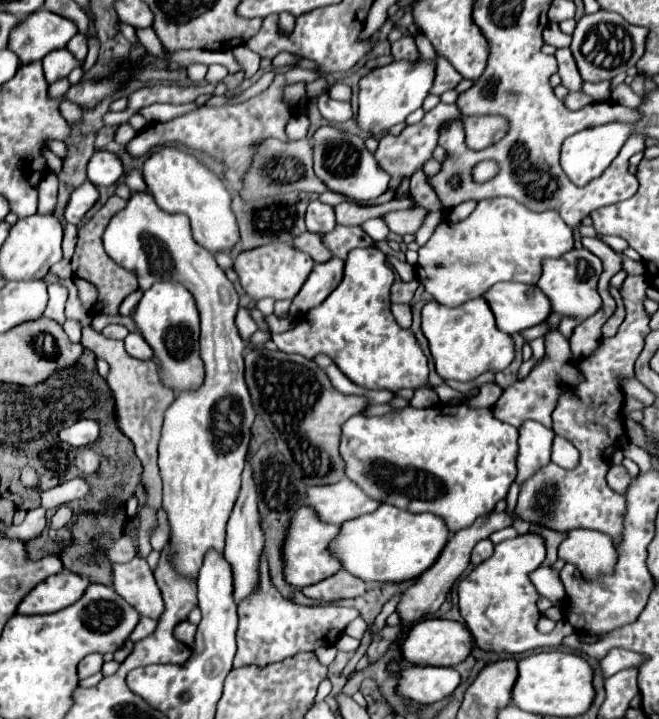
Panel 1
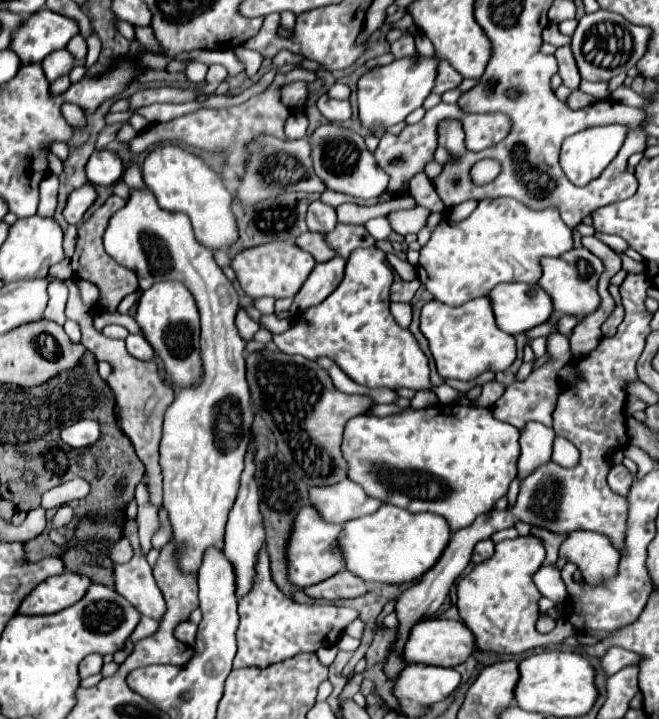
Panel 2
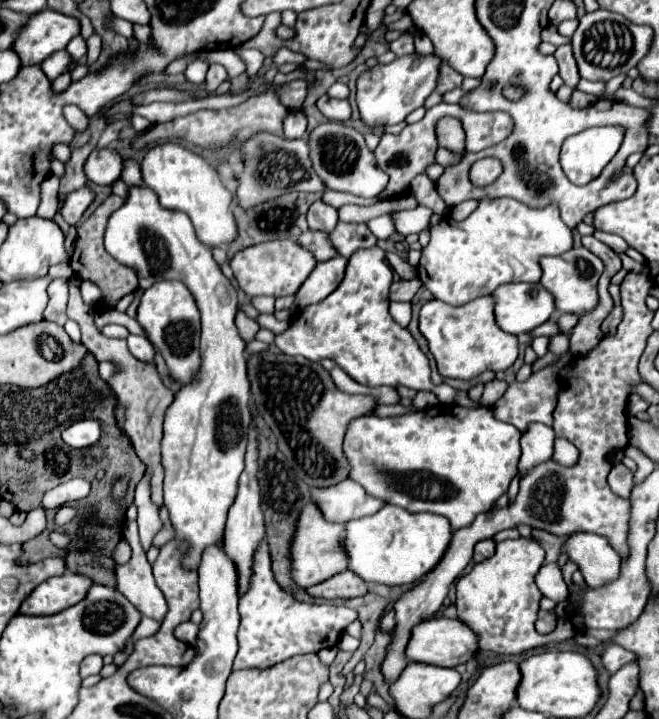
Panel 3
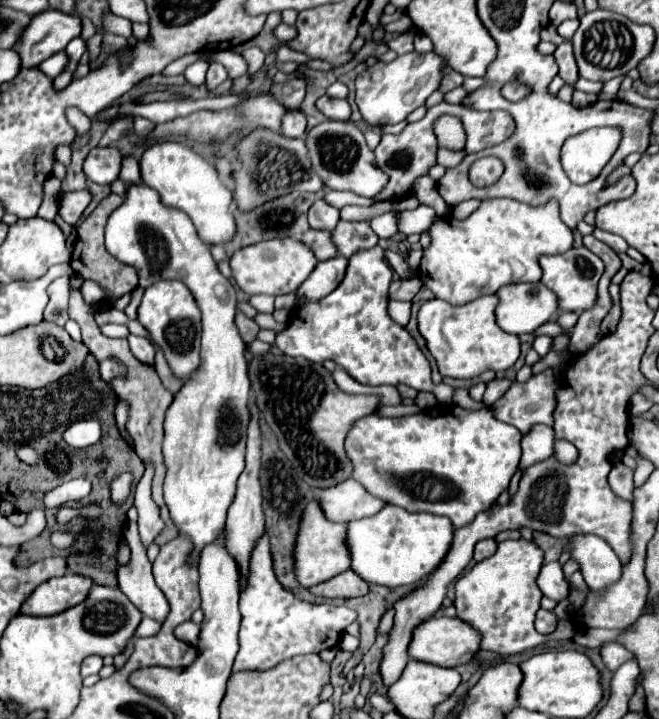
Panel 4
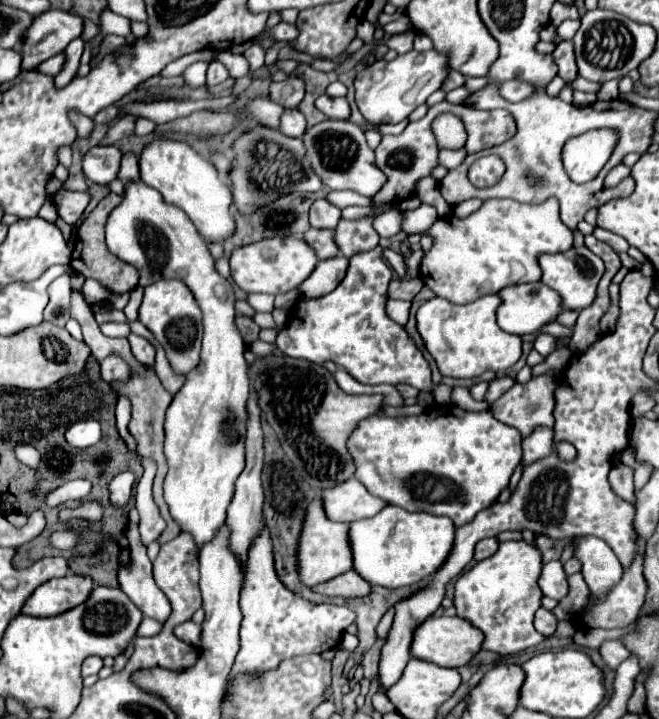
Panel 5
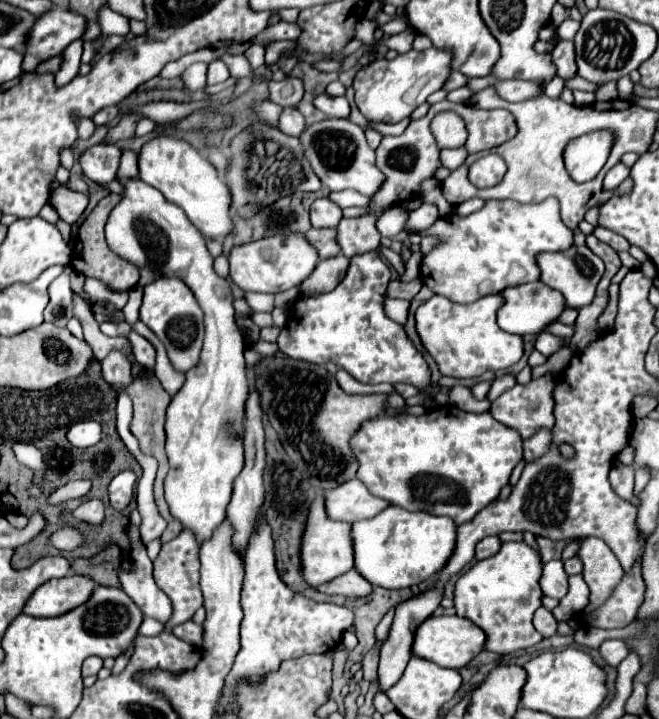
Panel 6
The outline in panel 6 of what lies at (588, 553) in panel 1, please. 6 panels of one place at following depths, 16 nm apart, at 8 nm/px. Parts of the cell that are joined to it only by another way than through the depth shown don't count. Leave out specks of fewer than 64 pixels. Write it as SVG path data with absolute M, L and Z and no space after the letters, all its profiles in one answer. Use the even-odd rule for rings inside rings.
M586 536L580 538L578 544L580 548L576 552L576 558L580 558L584 564L582 574L590 588L590 606L596 608L620 582L624 570L620 568L620 562L616 560L616 556L612 556L612 550L608 548L608 544L604 544L604 540Z

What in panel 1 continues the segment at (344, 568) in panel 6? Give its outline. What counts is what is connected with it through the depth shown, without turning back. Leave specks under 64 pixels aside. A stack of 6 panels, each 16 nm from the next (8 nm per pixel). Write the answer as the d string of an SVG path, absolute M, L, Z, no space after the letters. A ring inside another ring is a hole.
M298 508L286 528L286 536L284 536L284 544L282 544L282 566L284 566L284 580L294 586L294 588L304 588L310 584L316 584L328 576L332 576L332 572L340 570L340 564L328 556L328 544L332 540L332 536L336 536L336 532L340 530L340 526L332 526L332 524L324 524L322 520L318 520L318 516L310 510L310 508Z

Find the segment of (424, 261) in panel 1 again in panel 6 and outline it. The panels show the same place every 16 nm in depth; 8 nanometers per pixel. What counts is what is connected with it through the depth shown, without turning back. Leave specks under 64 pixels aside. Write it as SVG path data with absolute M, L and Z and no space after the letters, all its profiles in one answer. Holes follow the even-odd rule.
M548 198L540 204L520 204L514 200L486 200L486 204L470 216L446 216L438 218L424 236L438 236L438 244L422 258L420 276L422 282L440 296L448 296L456 304L468 304L486 294L498 294L500 290L516 284L540 280L536 256L540 252L564 252L572 246L572 230L560 220L558 200Z

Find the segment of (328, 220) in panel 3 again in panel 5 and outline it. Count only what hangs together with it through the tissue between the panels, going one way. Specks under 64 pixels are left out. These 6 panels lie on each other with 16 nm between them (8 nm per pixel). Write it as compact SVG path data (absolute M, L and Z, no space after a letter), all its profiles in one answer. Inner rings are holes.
M316 200L310 208L310 226L312 228L336 228L340 222L340 208L332 206L326 200Z

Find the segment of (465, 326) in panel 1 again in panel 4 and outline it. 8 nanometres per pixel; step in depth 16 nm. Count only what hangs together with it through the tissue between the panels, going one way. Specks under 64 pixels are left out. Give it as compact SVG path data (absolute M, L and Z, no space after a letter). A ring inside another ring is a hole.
M482 296L464 306L450 306L444 300L432 298L422 304L418 312L418 330L428 342L428 350L434 356L442 376L468 380L480 376L486 370L508 370L520 356L518 336L506 334L494 320L496 296Z

